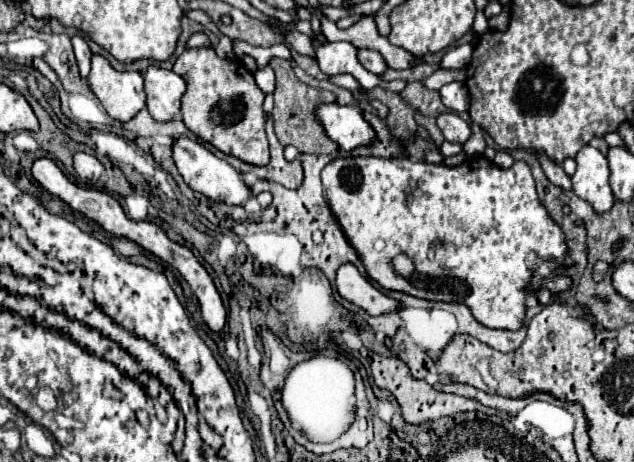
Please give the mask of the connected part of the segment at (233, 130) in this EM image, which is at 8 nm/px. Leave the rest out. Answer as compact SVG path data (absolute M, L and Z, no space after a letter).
M188 49L176 59L174 71L186 79L188 89L182 97L182 121L196 137L246 163L270 163L266 115L262 109L266 95L240 59L220 59L214 49Z

